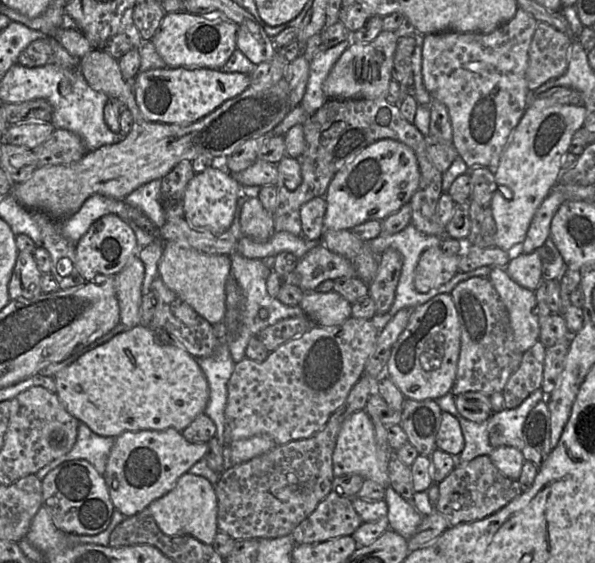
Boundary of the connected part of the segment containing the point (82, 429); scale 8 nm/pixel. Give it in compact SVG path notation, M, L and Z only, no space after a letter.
M80 422L76 442L70 452L40 469L36 476L42 481L48 473L62 463L77 459L88 461L100 475L104 475L110 450L114 445L115 439L99 436L86 424Z

